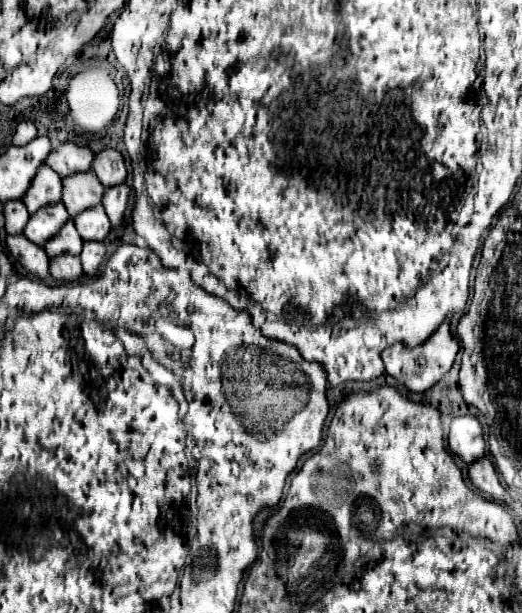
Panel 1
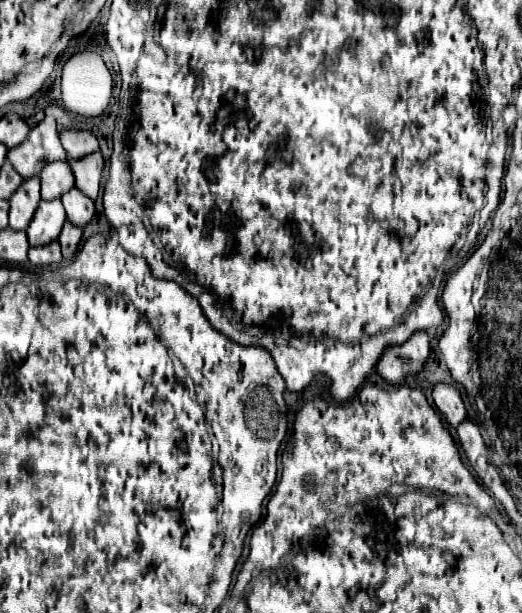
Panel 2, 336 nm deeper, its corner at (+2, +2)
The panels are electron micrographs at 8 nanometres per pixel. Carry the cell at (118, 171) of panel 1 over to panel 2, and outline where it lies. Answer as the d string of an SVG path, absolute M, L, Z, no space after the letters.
M64 129L62 131L62 145L64 145L70 159L86 157L88 153L100 151L96 135L90 131L82 131L82 129Z

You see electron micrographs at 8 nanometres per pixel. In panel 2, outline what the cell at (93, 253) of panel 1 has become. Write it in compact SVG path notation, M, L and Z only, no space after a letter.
M66 221L66 223L64 223L64 229L62 229L60 237L58 237L58 243L60 243L60 247L62 247L64 259L74 259L80 241L82 241L82 229Z

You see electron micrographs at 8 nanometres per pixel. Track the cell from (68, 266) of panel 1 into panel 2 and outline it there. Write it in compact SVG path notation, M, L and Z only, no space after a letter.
M54 241L54 243L44 245L44 247L30 247L28 259L30 259L30 263L34 263L34 265L52 265L52 263L60 263L60 261L62 261L60 245Z

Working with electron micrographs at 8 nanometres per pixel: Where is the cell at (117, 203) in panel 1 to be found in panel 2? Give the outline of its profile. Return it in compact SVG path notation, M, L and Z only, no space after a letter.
M92 153L88 157L70 161L74 177L76 177L76 189L80 189L84 195L88 195L92 201L96 201L100 187L102 187L102 171L104 171L104 157L102 153Z

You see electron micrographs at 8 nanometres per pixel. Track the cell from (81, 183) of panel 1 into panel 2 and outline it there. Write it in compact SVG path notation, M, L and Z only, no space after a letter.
M66 159L48 163L40 173L40 181L42 181L44 201L60 199L64 193L68 193L68 189L74 189L74 183L76 183L72 177L72 167L68 165Z

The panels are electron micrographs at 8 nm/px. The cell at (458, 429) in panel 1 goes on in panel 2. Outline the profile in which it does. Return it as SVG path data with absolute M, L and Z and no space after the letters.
M436 385L432 399L450 427L458 427L460 421L466 419L466 407L460 397L460 391L452 385Z

